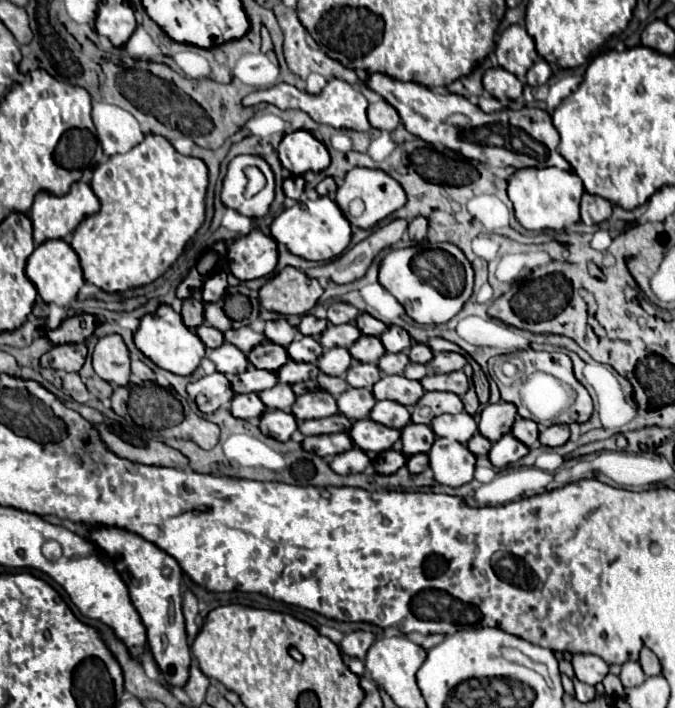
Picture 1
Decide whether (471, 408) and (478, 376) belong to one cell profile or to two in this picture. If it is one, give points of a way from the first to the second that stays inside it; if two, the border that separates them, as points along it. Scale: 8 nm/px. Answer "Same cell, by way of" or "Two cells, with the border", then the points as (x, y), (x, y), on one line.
Two cells, with the border (471, 386), (475, 387), (475, 392), (477, 398), (479, 398), (480, 404)

